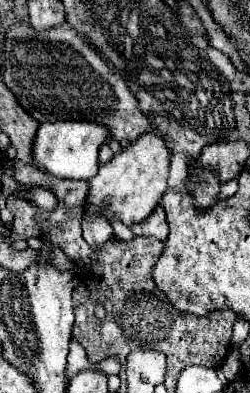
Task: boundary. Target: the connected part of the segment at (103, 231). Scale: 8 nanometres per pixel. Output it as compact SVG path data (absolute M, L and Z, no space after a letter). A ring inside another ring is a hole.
M85 217L83 219L83 239L91 247L101 247L113 235L113 227L105 217Z

